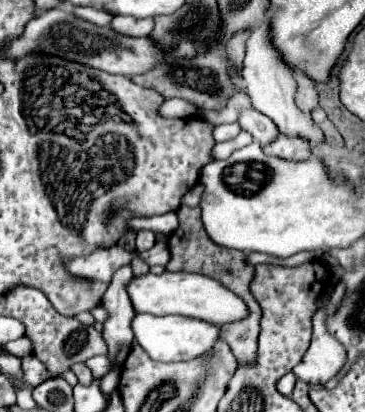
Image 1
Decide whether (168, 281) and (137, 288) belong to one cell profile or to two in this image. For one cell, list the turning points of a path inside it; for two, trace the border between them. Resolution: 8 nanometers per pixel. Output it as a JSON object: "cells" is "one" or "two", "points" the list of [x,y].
{"cells":"one","points":[[151,289]]}

